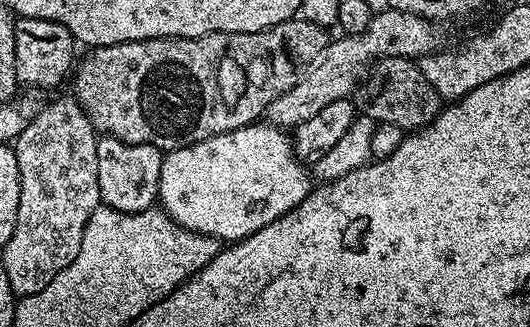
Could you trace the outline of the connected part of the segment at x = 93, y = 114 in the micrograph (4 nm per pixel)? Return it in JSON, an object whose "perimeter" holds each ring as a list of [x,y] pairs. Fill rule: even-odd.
{"perimeter":[[[295,17],[256,33],[217,31],[195,39],[141,39],[96,47],[77,60],[72,71],[72,95],[98,133],[112,135],[125,143],[152,145],[164,153],[175,151],[261,120],[267,105],[300,81],[327,42],[327,28]]]}

